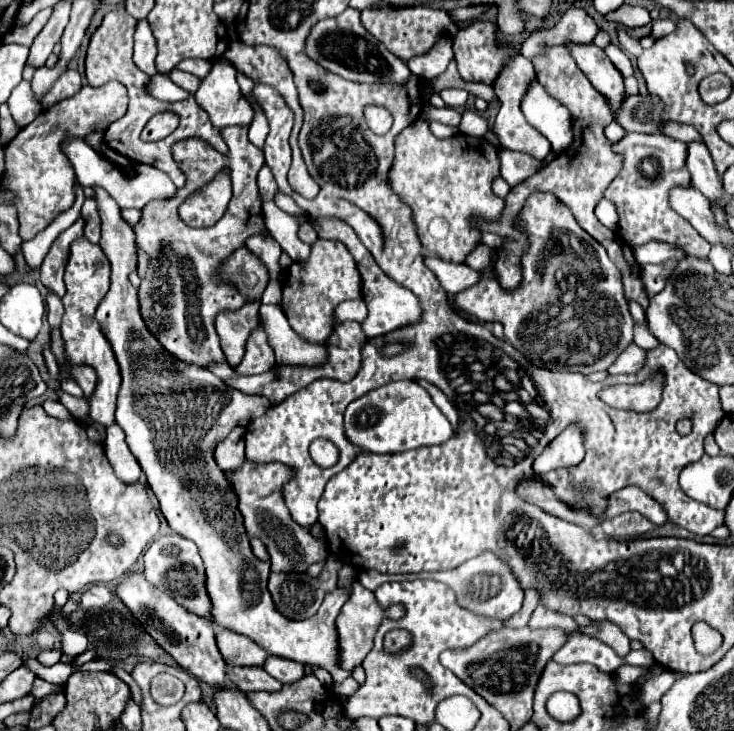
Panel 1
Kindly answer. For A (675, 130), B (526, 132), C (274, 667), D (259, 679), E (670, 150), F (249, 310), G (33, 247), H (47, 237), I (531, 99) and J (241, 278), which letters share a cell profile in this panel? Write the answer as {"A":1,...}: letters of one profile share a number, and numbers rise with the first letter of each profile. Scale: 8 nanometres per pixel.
{"A":1,"B":2,"C":3,"D":4,"E":5,"F":6,"G":7,"H":7,"I":8,"J":9}

